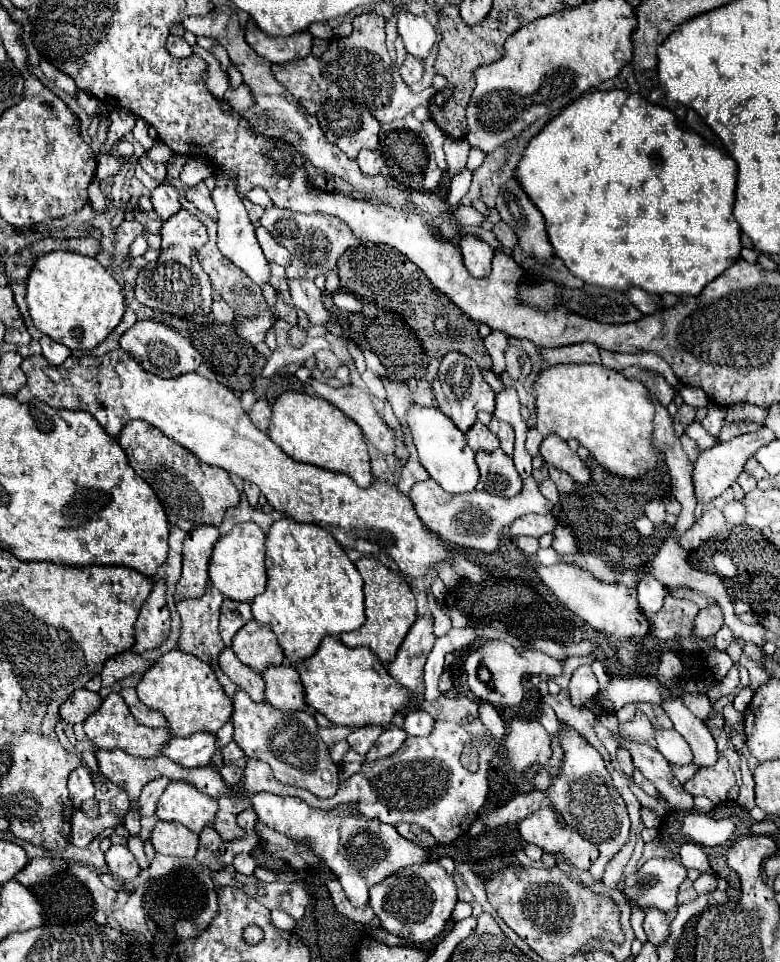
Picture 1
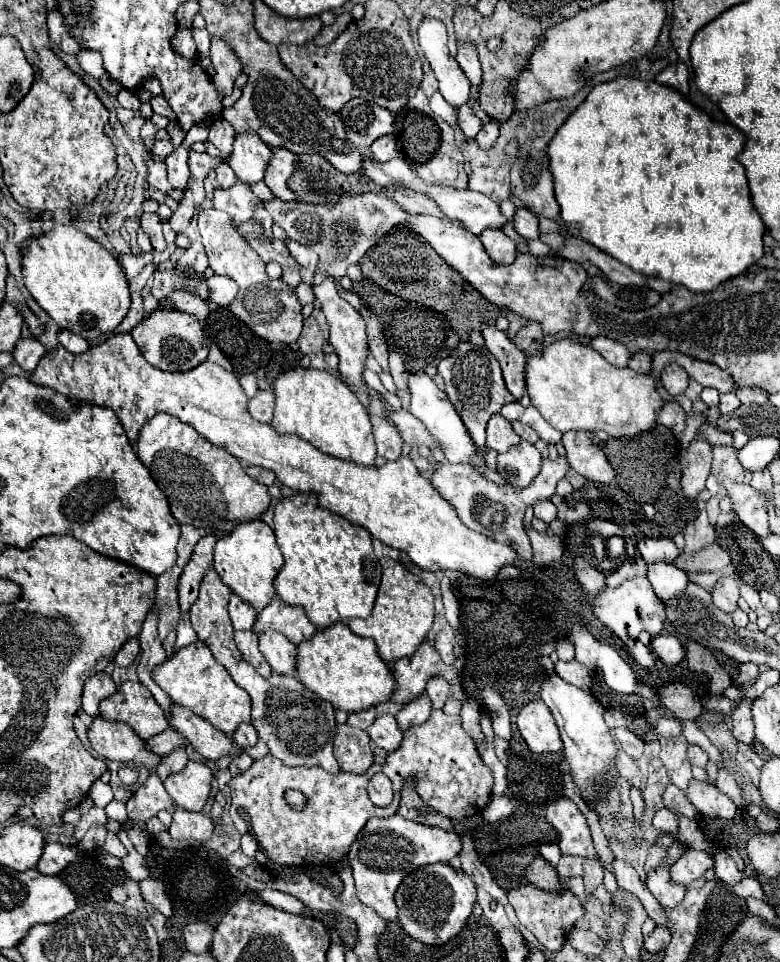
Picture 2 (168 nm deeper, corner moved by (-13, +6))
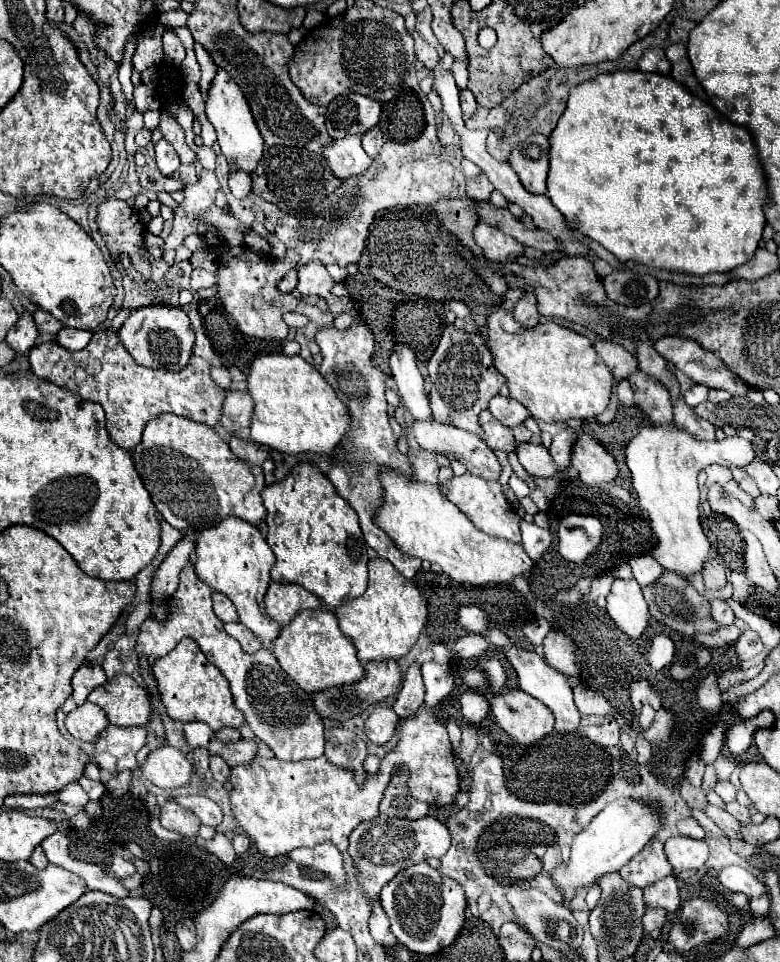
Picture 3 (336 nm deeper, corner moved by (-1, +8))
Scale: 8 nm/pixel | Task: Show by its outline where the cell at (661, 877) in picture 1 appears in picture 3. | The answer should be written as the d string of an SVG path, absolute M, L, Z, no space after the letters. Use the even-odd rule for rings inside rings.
M686 836L668 838L664 852L676 872L700 870L708 860L708 844L704 840L692 840Z

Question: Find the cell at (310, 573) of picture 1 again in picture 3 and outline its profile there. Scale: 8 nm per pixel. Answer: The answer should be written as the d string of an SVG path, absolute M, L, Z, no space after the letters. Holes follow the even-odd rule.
M296 466L284 480L266 486L262 500L268 510L266 540L276 556L274 582L300 584L316 594L326 610L334 610L364 594L368 586L368 546L356 512L338 496L332 482L316 466Z

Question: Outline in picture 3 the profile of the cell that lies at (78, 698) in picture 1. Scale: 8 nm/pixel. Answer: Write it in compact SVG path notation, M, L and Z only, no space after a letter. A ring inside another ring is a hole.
M84 664L76 670L74 678L72 678L72 698L76 702L76 706L84 704L88 694L96 688L96 686L102 686L106 682L106 674L102 670L102 666L98 664Z

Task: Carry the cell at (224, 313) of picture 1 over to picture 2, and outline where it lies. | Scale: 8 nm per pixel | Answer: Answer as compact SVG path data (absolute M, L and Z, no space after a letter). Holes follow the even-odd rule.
M214 274L206 282L208 282L208 290L210 290L210 296L208 296L210 302L214 302L218 306L228 306L236 298L238 286L236 286L236 282L232 278Z

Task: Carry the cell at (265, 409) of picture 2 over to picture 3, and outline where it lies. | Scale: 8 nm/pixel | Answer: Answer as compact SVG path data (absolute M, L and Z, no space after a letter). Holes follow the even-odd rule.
M228 392L222 408L222 422L220 426L236 436L248 438L250 422L252 422L254 402L252 396L246 392Z

